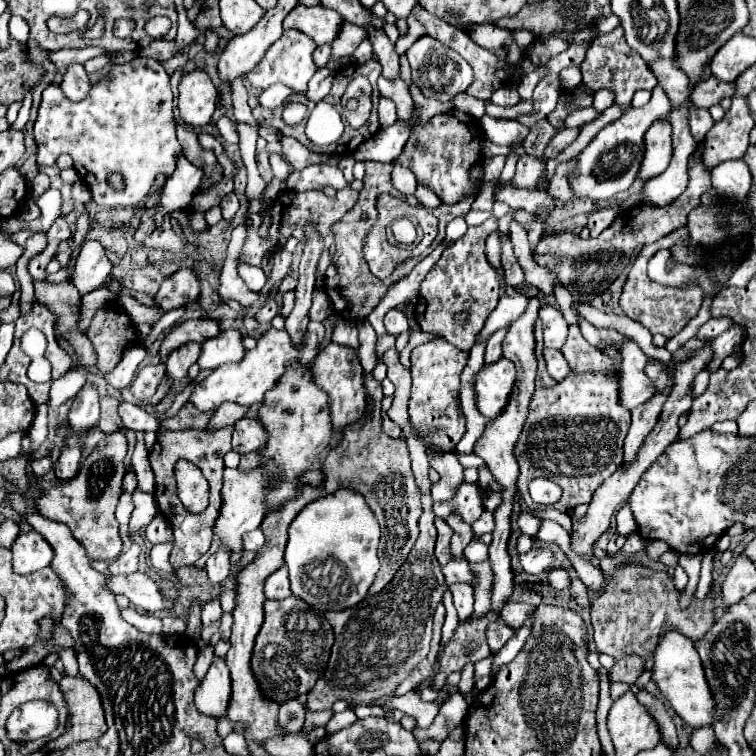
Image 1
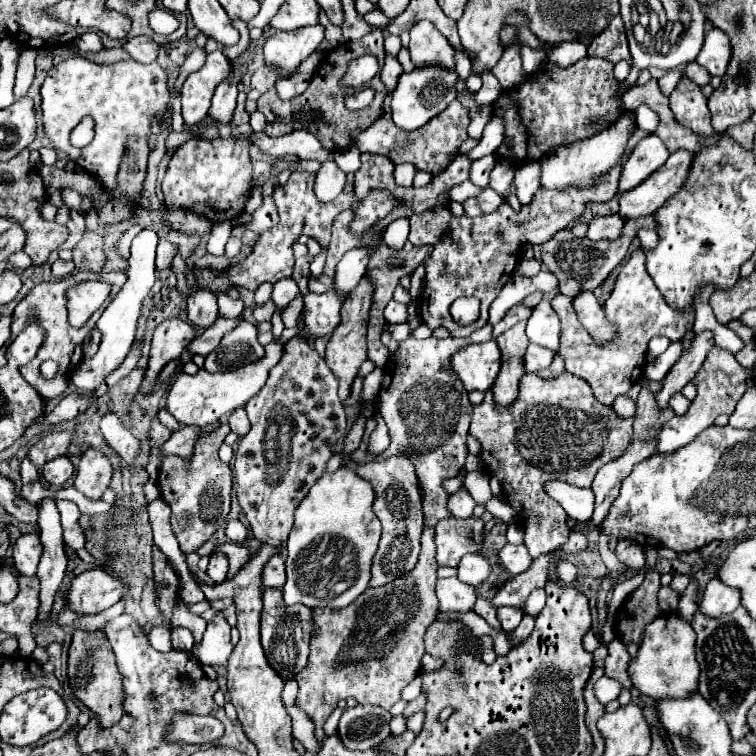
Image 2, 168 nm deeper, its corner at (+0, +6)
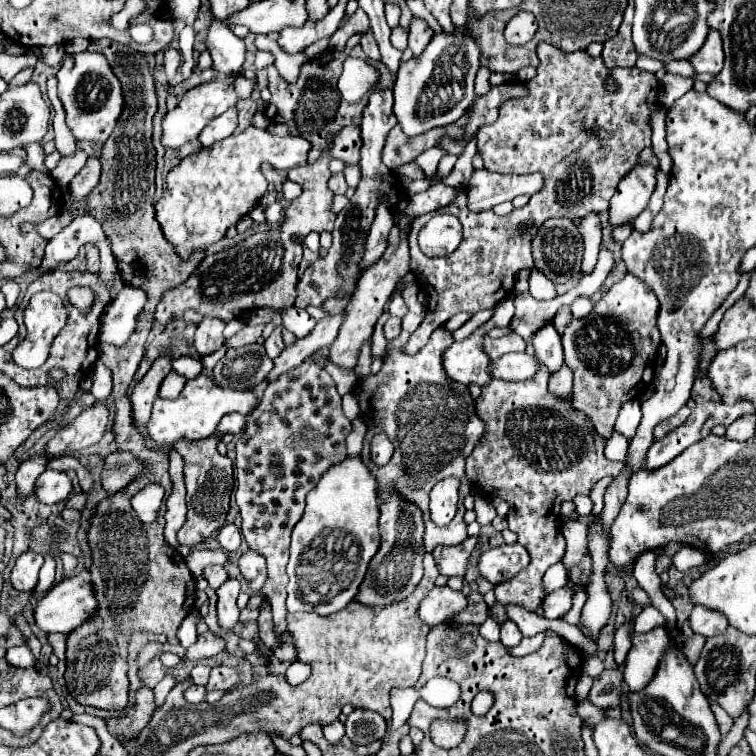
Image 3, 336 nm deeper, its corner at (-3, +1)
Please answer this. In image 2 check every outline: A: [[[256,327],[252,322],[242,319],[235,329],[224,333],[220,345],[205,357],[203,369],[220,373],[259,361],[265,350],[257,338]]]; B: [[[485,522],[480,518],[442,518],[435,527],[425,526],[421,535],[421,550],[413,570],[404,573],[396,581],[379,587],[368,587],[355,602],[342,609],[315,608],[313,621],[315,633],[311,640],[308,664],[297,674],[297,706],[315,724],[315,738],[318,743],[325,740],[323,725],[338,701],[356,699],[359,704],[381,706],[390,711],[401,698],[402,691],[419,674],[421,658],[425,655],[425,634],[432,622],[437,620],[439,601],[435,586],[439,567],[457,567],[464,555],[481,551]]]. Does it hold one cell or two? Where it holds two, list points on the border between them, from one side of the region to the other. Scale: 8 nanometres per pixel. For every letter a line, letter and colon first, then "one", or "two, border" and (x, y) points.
A: one
B: two, border (435, 527), (433, 541), (435, 544), (435, 560), (439, 566)

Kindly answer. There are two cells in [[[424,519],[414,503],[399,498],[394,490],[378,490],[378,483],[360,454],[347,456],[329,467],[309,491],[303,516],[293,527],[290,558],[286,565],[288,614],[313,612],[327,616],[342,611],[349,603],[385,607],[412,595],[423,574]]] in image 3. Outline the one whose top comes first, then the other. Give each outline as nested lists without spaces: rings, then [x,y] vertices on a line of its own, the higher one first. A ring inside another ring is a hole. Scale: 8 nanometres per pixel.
[[[360,454],[347,456],[323,473],[319,482],[307,494],[303,516],[299,518],[292,531],[290,558],[286,565],[288,614],[313,612],[316,615],[327,616],[342,611],[349,603],[354,602],[369,562],[379,550],[379,519],[378,483]]]
[[[378,490],[380,499],[380,546],[369,562],[365,578],[359,586],[354,602],[366,607],[385,607],[412,595],[423,574],[424,557],[424,519],[414,503],[399,498],[394,490]]]

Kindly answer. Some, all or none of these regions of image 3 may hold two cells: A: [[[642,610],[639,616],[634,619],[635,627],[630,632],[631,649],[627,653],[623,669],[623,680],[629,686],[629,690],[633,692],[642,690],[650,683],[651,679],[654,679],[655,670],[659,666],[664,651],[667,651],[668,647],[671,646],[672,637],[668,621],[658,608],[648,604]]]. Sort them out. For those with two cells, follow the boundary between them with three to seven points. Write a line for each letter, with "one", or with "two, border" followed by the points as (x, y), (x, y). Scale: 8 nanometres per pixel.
A: two, border (633, 630), (643, 632), (661, 626), (669, 631)

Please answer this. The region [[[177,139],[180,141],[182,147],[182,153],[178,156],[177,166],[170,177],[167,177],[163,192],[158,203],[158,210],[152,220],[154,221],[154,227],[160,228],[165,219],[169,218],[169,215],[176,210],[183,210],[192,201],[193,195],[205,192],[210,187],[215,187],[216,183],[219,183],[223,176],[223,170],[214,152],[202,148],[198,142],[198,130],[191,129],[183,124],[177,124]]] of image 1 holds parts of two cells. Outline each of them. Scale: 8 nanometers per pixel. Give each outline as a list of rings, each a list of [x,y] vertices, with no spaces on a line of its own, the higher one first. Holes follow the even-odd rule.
[[[177,124],[177,139],[180,141],[182,147],[181,155],[187,158],[192,165],[204,172],[204,178],[202,178],[199,184],[198,191],[195,195],[205,192],[210,187],[215,187],[216,183],[219,183],[223,176],[223,170],[214,152],[202,148],[198,142],[198,130],[191,129],[183,124]]]
[[[182,155],[178,156],[177,166],[167,177],[158,203],[158,210],[152,220],[154,227],[160,228],[165,219],[176,210],[183,210],[192,201],[204,178],[204,172]]]

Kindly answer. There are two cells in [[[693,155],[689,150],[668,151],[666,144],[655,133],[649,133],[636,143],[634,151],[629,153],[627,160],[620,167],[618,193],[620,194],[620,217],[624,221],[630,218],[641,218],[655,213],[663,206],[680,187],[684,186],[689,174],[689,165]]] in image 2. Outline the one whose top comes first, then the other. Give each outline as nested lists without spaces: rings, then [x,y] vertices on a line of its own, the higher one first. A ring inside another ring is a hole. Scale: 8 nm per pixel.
[[[649,133],[636,143],[634,151],[620,167],[618,193],[632,191],[668,160],[671,152],[655,133]]]
[[[689,150],[671,152],[668,160],[646,180],[632,191],[627,190],[627,193],[620,194],[621,219],[628,221],[630,218],[641,218],[655,213],[684,186],[692,161],[693,155]]]

